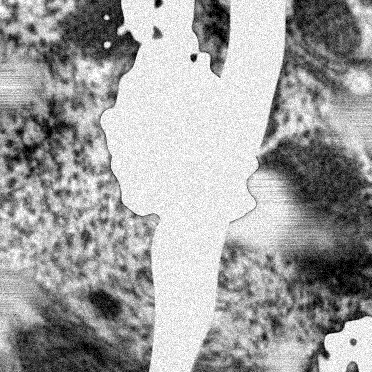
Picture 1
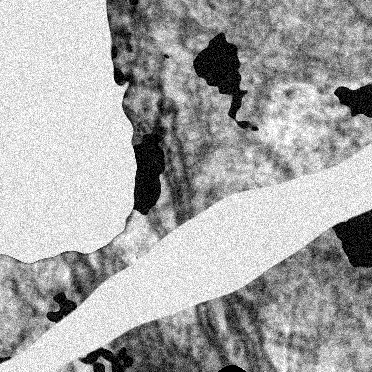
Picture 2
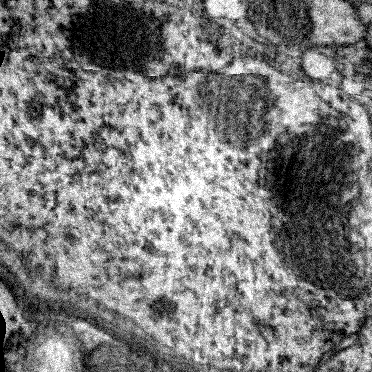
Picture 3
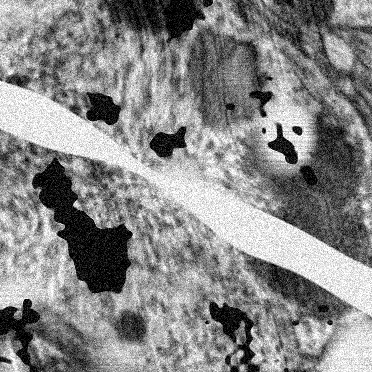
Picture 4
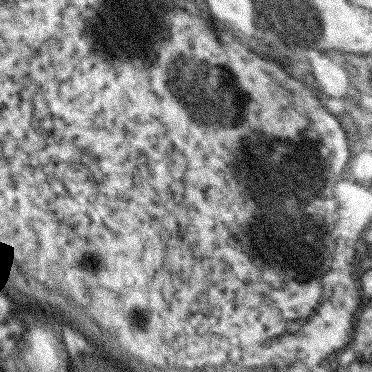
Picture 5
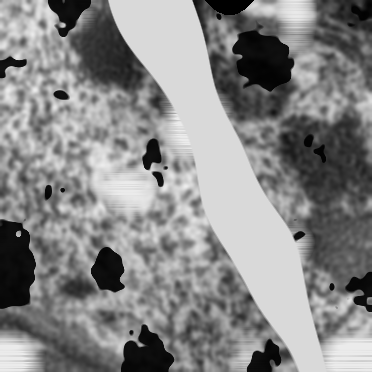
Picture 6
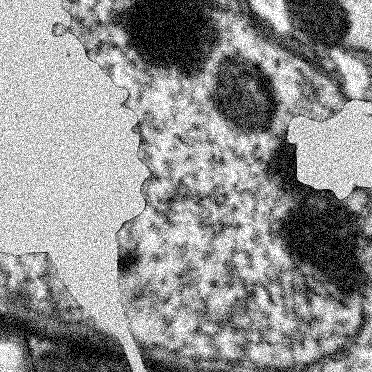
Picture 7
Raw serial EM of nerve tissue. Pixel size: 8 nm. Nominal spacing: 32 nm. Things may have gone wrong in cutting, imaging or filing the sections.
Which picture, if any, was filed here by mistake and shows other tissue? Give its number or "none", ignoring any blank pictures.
2

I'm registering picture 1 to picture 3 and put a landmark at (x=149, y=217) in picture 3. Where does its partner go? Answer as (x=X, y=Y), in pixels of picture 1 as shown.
(x=90, y=207)

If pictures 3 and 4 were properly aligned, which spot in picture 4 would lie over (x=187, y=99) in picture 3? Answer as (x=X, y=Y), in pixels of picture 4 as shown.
(x=179, y=62)

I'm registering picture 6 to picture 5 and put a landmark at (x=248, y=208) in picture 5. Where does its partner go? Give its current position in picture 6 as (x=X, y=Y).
(x=304, y=201)

